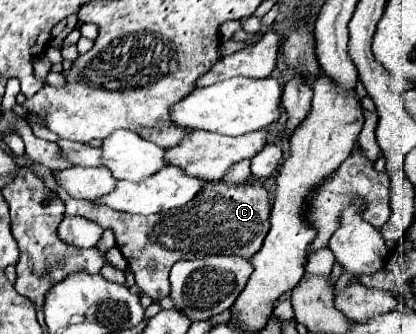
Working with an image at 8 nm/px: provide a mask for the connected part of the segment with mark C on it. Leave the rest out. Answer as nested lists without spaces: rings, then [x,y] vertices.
[[[207,181],[205,189],[181,209],[169,209],[157,215],[129,215],[107,207],[95,207],[91,201],[73,199],[65,189],[57,189],[65,203],[65,215],[79,215],[95,221],[115,233],[115,241],[127,259],[137,287],[153,301],[169,295],[169,269],[179,259],[201,259],[207,255],[239,255],[251,259],[263,245],[269,231],[269,195],[261,183],[225,185],[225,181]]]

